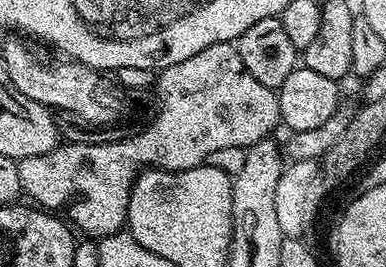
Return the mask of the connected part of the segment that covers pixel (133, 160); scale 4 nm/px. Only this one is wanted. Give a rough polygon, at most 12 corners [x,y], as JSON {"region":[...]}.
{"region":[[234,42],[164,68],[119,142],[21,159],[22,194],[99,240],[143,170],[191,170],[280,126]]}

